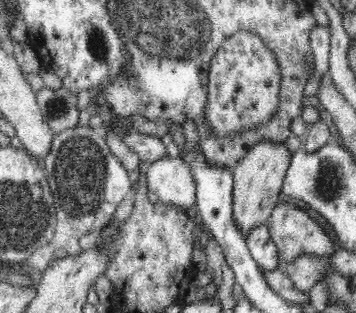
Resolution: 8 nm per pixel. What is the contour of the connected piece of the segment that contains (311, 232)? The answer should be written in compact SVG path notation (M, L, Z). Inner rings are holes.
M278 204L276 208L273 208L266 225L272 242L278 247L281 267L285 267L286 264L300 255L308 254L325 257L336 251L333 249L328 235L324 232L324 225L319 218L315 217L305 207L298 210L298 208L290 208L288 204Z

